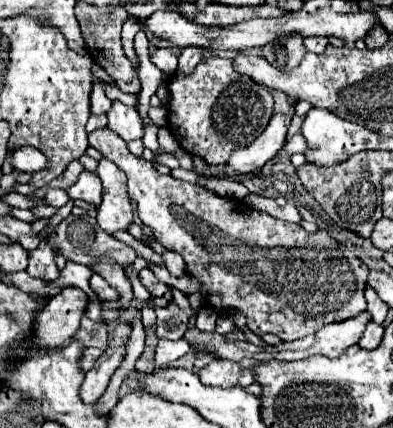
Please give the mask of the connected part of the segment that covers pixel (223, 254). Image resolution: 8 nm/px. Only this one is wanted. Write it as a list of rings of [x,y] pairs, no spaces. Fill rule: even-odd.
[[[97,129],[89,133],[89,145],[111,159],[127,175],[127,193],[129,199],[137,203],[137,215],[143,225],[151,227],[153,235],[169,251],[179,253],[185,259],[187,273],[197,277],[203,285],[201,295],[205,303],[215,311],[225,311],[237,307],[247,317],[247,327],[257,333],[275,333],[283,341],[295,341],[309,333],[319,331],[327,323],[345,321],[353,315],[365,311],[365,281],[367,267],[357,259],[345,245],[337,243],[327,231],[319,229],[317,233],[307,233],[301,225],[279,221],[267,213],[247,207],[239,199],[219,197],[201,185],[185,183],[157,173],[155,165],[143,157],[133,155],[127,149],[127,143],[113,135],[109,129]]]

